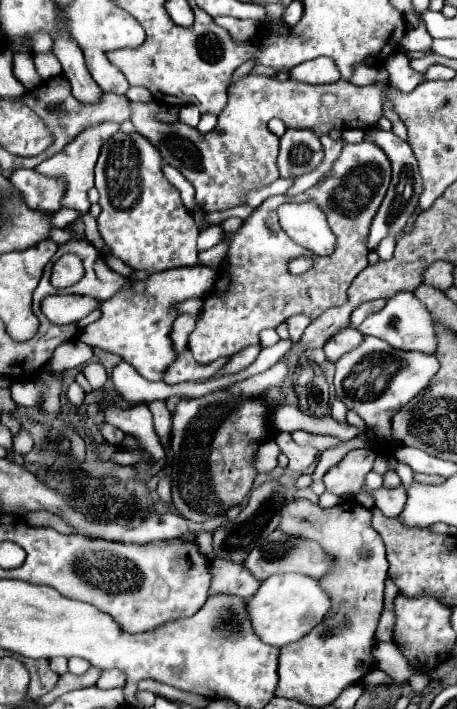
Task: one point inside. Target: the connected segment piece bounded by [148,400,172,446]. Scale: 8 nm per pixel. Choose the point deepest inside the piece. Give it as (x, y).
(162, 418)

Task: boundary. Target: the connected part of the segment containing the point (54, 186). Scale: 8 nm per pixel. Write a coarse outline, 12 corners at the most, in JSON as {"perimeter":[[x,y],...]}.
{"perimeter":[[36,170],[10,180],[30,208],[58,212],[64,180]]}

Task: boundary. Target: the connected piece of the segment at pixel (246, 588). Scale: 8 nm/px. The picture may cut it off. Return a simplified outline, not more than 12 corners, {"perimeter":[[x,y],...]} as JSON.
{"perimeter":[[212,560],[210,594],[252,598],[262,584],[244,562]]}

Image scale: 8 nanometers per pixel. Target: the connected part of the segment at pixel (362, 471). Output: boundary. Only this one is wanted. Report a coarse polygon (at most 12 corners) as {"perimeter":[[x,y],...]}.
{"perimeter":[[352,450],[324,476],[326,490],[358,494],[372,450]]}

